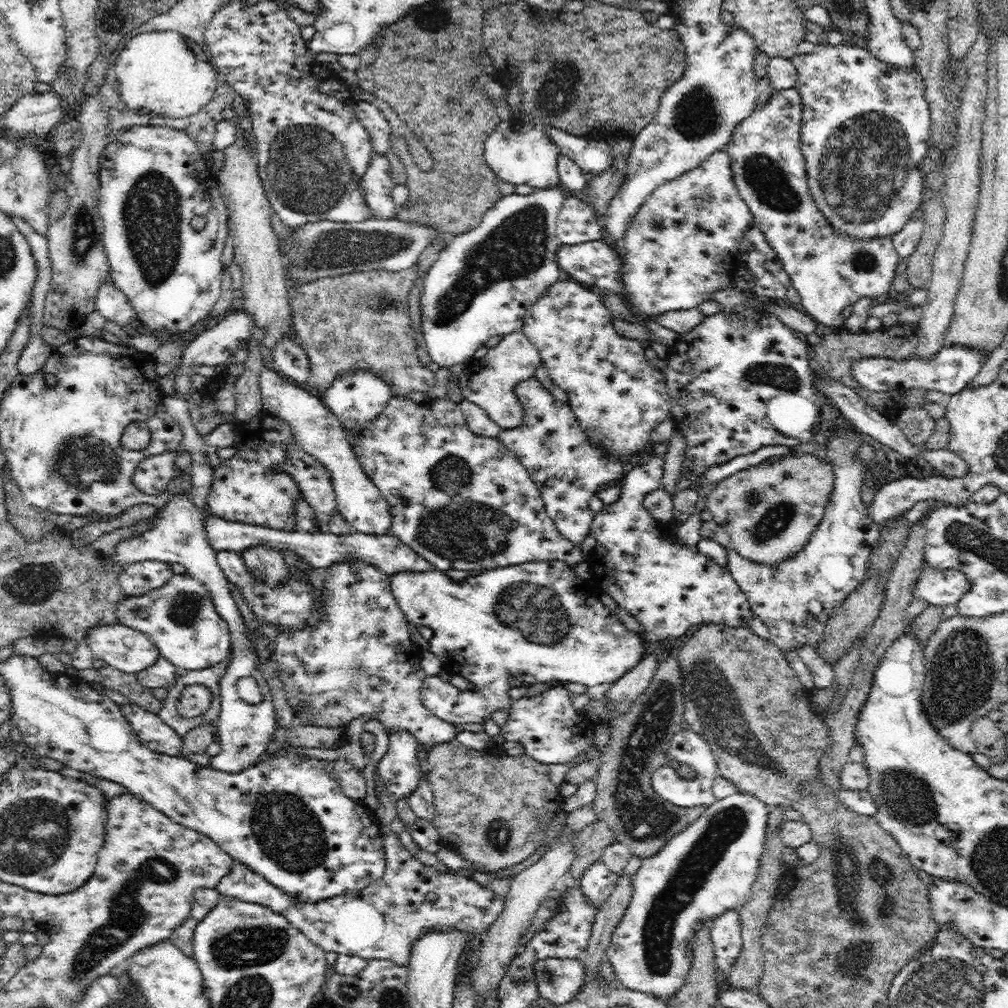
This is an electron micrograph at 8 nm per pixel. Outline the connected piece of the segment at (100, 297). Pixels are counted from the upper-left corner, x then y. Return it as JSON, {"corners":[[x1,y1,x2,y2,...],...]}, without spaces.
{"corners":[[104,282,96,292,95,310,105,319,116,323,119,327,129,331,137,324,136,314,128,297,113,283]]}

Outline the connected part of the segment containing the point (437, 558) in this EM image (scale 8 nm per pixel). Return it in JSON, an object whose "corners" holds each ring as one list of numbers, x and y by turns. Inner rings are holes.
{"corners":[[393,396,384,410,370,423,363,426,363,431,347,433,347,438,365,473,380,489,382,496,390,505,391,526,389,534,396,535,396,538,412,548,422,558,425,558,434,568,442,572,451,568,454,570,480,570,480,568,487,570,540,560,560,560,574,566,586,560,580,546,566,540,556,528,554,521,548,517,541,489,534,483,527,468,512,452,508,451,508,448,498,438,477,436,477,434,472,433,459,404,454,403,449,397,431,399,424,404,413,402,409,397]]}

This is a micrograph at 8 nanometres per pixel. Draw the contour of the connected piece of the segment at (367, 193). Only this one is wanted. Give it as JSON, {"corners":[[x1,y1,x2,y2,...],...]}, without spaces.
{"corners":[[374,153,360,181,366,205,370,207,374,218,378,219,395,217,398,209,392,200,392,188,395,184,388,168,390,165,385,154]]}

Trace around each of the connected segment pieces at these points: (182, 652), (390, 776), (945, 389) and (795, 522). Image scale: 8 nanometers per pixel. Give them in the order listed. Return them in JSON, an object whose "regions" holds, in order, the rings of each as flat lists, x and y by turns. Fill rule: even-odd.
{"regions":[[[186,572,173,574,166,583,161,588,142,596,126,595,117,606,117,622,147,634,158,647,159,654,181,671,204,670,224,660,230,652,230,631,228,623,218,615,208,590,200,583,200,580,192,578]],[[394,731,389,734,389,747,377,764,377,772,395,802,408,801,422,780,418,751,418,739,412,733]],[[959,346,943,347,940,353,932,356,930,360,921,358,908,358,908,360,892,360,884,357,862,357,855,360,852,373,854,379,861,387,874,392,902,391,910,388,924,388,926,390,937,390,946,396,959,393,980,373,982,366,988,360,989,355,970,348]],[[812,454,782,456,773,463,756,464,720,480,705,500,716,524,730,535,730,546,760,564,778,564,800,552,824,516,834,486,830,463]]]}

